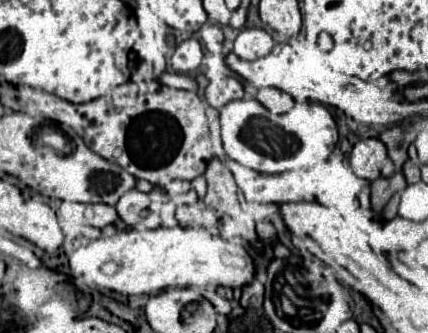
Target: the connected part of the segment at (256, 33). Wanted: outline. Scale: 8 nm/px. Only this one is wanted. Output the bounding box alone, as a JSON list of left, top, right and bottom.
[234,28,274,60]

